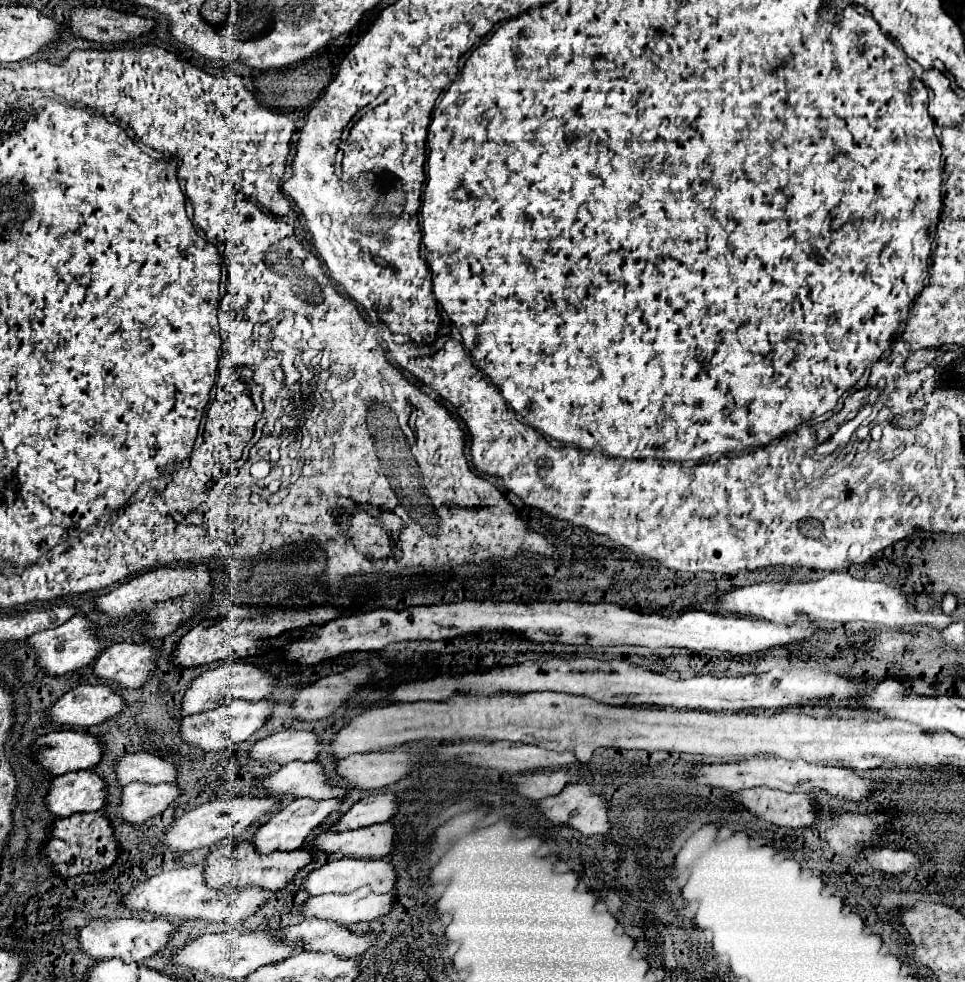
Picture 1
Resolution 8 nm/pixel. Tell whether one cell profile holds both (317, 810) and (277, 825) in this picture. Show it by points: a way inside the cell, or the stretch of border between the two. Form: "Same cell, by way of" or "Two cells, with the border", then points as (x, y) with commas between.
Same cell, by way of (300, 820)

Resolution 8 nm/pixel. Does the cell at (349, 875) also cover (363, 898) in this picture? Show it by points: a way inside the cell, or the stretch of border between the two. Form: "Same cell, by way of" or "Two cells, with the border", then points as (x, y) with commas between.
Two cells, with the border (310, 896), (326, 895), (327, 893), (349, 894), (353, 891), (356, 891), (358, 888), (364, 886), (369, 886), (374, 892), (380, 894), (392, 892)

